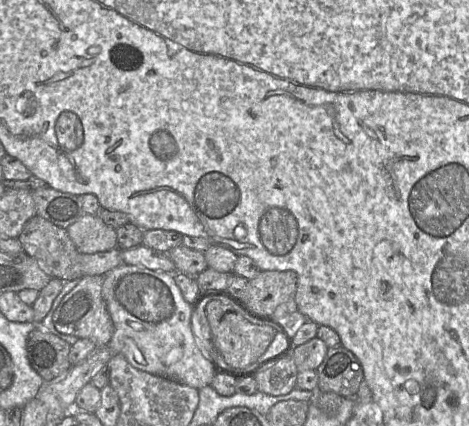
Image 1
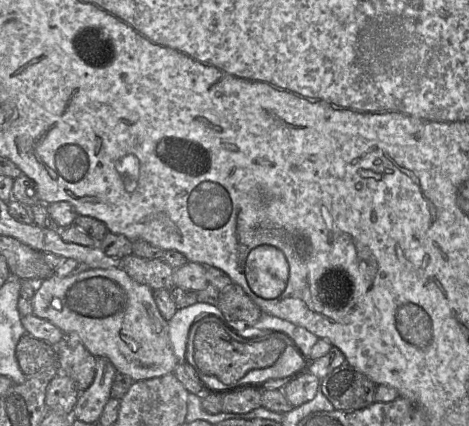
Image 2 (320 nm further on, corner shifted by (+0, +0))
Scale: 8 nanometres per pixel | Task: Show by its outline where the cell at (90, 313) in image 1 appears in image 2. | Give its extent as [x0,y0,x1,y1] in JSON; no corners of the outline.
[57,333,96,393]

